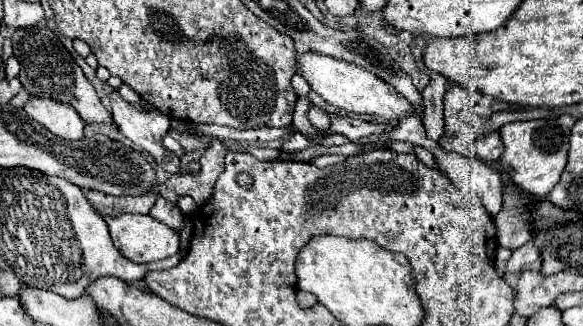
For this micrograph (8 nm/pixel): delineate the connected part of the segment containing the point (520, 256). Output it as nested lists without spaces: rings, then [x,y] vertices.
[[[528,242],[526,246],[512,252],[510,260],[506,262],[504,274],[522,274],[526,270],[540,270],[540,264],[542,260],[538,248],[532,242]]]

